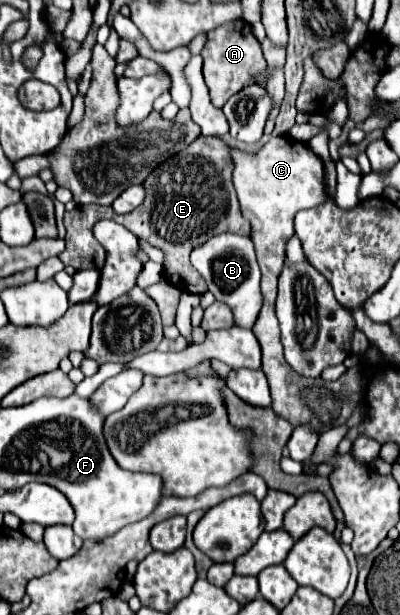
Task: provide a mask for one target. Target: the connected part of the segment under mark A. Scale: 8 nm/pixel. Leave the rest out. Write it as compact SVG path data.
M232 21L208 31L208 41L202 49L204 57L204 81L210 89L210 99L216 107L222 107L234 93L238 93L254 75L266 69L266 59L256 37L252 37L250 23Z

